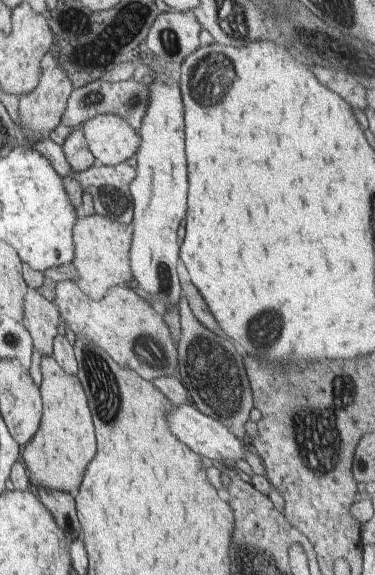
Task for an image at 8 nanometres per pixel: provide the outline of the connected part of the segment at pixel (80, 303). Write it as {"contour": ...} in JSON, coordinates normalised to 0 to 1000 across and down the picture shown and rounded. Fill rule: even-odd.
{"contour":[[[189,489],[152,492],[147,520],[163,560],[176,558],[200,583],[237,586],[253,600],[285,610],[328,642],[360,642],[381,656],[381,628],[408,638],[408,656],[477,657],[477,624],[469,623],[472,595],[451,584],[435,543],[416,530],[373,517],[341,494],[296,499],[264,523],[221,513],[211,499]],[[413,586],[413,590],[381,590]]]}

